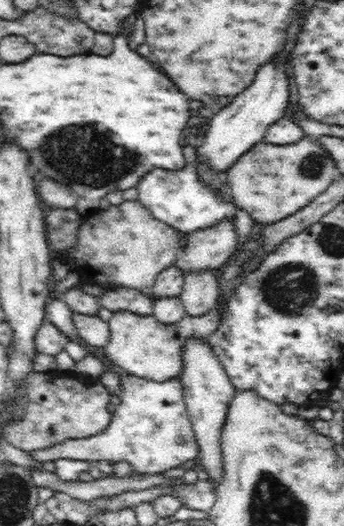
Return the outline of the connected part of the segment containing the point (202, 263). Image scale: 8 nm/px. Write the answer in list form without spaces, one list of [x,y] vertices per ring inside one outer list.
[[[224,219],[210,229],[187,233],[188,243],[173,263],[184,274],[193,270],[219,269],[236,249],[235,219]]]

